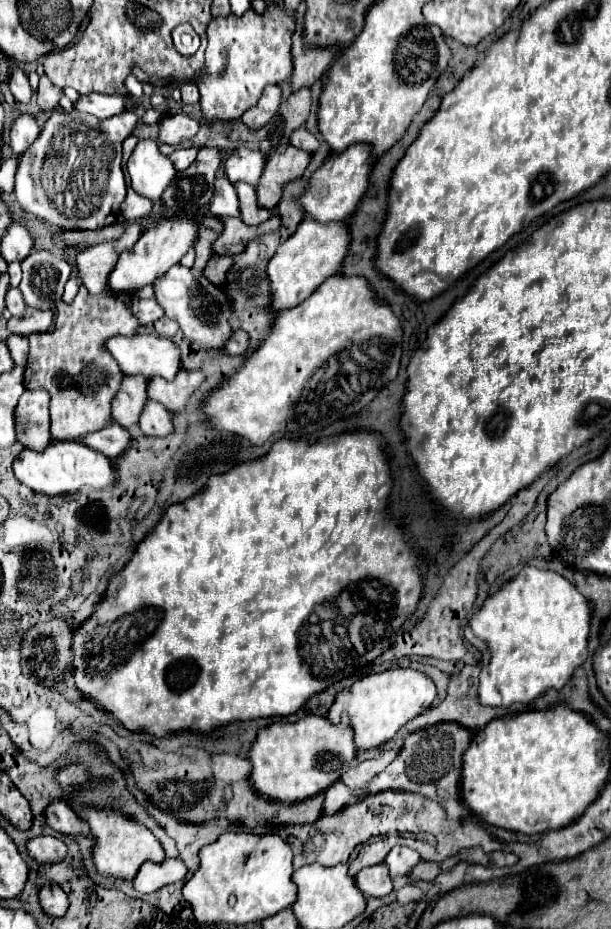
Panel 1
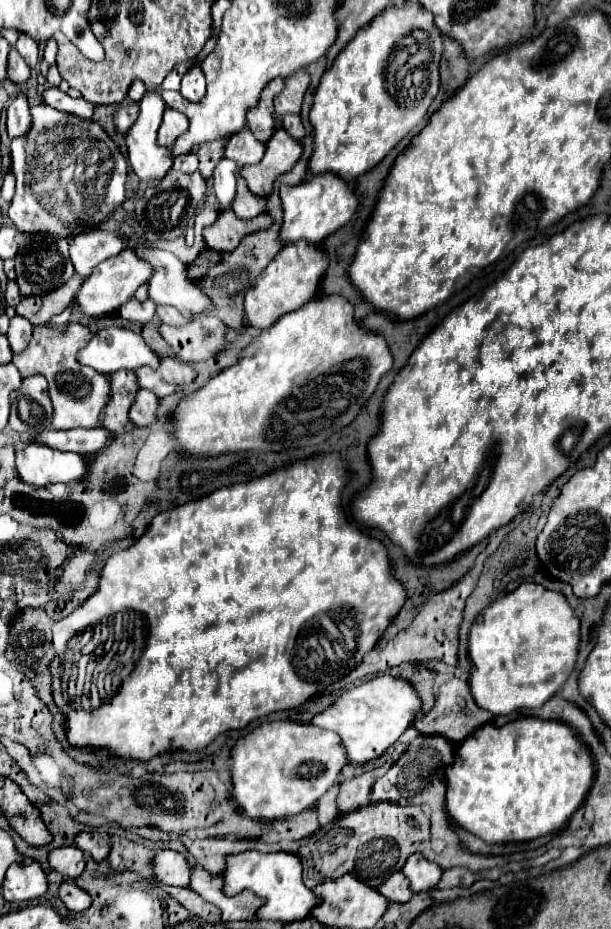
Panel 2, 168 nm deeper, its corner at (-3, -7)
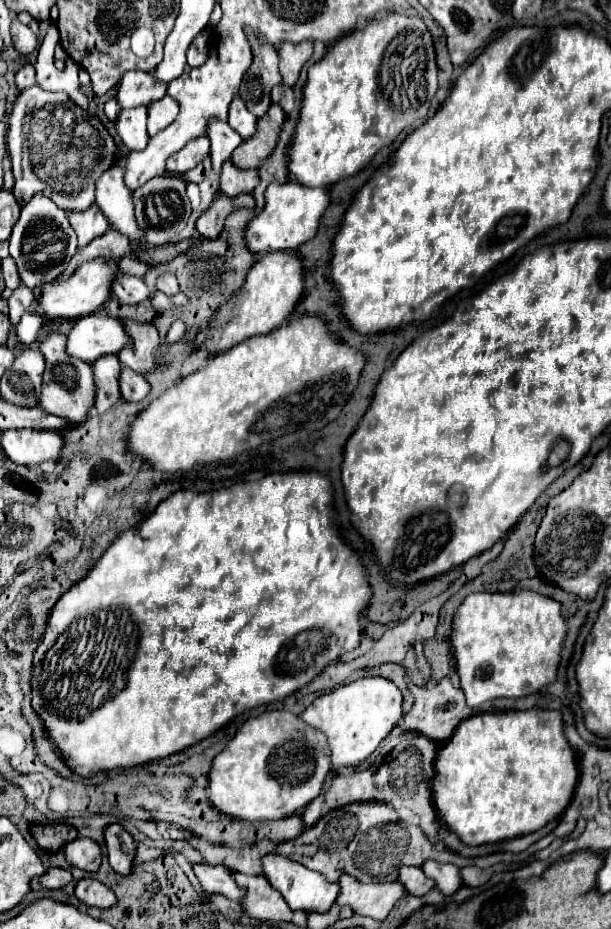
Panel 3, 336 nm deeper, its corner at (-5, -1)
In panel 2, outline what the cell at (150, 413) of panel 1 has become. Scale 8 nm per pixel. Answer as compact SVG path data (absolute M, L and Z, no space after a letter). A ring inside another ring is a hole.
M140 389L136 395L136 401L130 409L132 423L136 427L148 427L148 425L156 423L156 411L158 411L158 397L148 389Z

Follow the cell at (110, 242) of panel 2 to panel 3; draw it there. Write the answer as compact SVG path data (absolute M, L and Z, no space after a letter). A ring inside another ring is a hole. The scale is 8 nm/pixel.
M92 205L86 211L70 211L70 225L78 235L78 247L84 247L94 237L102 235L110 223L102 211L98 211L98 205Z

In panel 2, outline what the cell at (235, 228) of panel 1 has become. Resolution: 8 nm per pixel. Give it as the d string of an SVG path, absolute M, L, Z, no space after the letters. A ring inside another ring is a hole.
M222 211L216 223L204 231L204 241L218 253L232 253L244 233L256 233L256 229L268 229L268 225L272 225L272 217L268 215L244 221L238 219L232 211Z

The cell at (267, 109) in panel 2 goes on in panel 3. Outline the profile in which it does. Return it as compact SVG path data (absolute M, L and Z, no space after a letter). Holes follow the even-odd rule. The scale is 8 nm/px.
M250 33L248 39L254 43L254 61L250 65L250 71L246 71L246 79L242 79L240 97L252 115L262 117L272 103L272 87L282 81L278 69L278 53L274 45L258 43L258 39L254 39L254 33Z

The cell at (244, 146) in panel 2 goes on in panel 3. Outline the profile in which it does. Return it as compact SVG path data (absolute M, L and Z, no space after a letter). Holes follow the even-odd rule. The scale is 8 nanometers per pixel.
M236 95L230 103L230 117L228 117L230 125L240 133L242 139L248 139L254 135L256 131L256 119L254 115L250 115L250 111L246 111L246 105L242 103L240 95Z

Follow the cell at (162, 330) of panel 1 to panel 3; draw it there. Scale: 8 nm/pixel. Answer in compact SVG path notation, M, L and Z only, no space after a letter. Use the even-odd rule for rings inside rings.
M172 271L160 275L160 277L156 279L156 289L158 289L158 291L164 291L164 293L170 295L170 297L176 295L176 293L180 291L180 287L178 287L178 283L176 283L176 275L174 275Z

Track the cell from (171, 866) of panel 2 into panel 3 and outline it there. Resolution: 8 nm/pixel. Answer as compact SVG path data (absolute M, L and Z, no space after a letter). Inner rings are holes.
M192 865L194 867L194 873L198 875L204 891L208 893L222 893L224 897L240 903L242 901L242 887L238 887L234 883L234 877L232 877L232 871L222 867L222 865L216 865L216 867L210 867L210 865Z

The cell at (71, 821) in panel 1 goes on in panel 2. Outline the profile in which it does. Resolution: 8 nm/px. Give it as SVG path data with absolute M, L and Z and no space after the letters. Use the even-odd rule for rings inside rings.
M94 831L94 833L78 833L74 837L74 845L78 849L82 849L84 853L88 853L96 861L106 859L106 855L110 851L108 833L98 833L98 831Z

